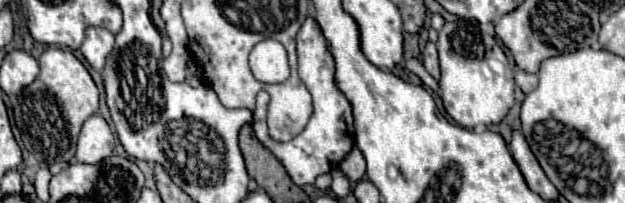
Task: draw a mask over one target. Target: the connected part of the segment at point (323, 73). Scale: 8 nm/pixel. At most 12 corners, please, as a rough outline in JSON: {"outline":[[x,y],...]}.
{"outline":[[314,17],[302,23],[298,75],[314,111],[288,143],[266,129],[270,96],[252,129],[298,187],[330,173],[354,147],[348,99]]}

